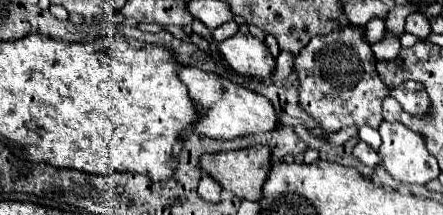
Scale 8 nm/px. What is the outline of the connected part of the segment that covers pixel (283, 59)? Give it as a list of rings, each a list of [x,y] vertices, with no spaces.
[[[280,51],[280,55],[278,55],[278,69],[274,71],[272,83],[282,81],[282,79],[290,77],[292,73],[294,73],[294,55],[288,53],[288,51]]]

